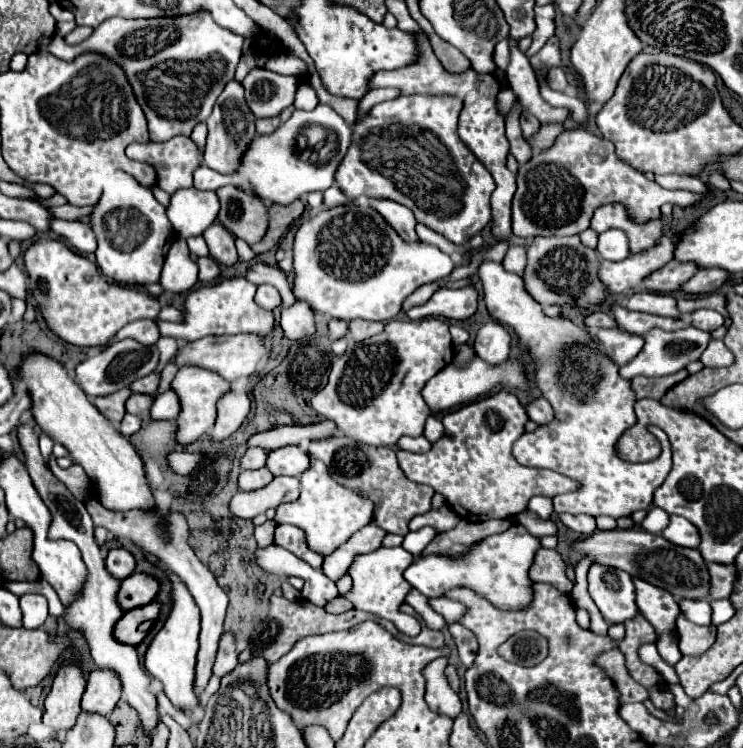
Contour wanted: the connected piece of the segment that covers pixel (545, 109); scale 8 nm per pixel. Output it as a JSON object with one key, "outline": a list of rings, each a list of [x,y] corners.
{"outline":[[[509,38],[509,42],[511,42],[511,62],[507,68],[507,80],[509,80],[509,86],[515,92],[517,100],[543,126],[545,124],[561,124],[567,118],[569,110],[567,108],[553,108],[551,104],[547,104],[541,98],[537,82],[535,82],[535,72],[529,64],[529,58],[517,48],[517,44],[511,38]]]}

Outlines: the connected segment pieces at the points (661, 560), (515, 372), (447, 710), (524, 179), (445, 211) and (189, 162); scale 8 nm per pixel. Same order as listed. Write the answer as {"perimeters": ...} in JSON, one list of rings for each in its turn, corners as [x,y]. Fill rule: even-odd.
{"perimeters":[[[[629,528],[629,530],[609,530],[609,532],[595,532],[593,536],[577,542],[573,548],[581,558],[589,556],[593,564],[611,566],[625,570],[633,578],[641,578],[657,588],[667,590],[677,600],[679,598],[707,598],[707,566],[703,564],[703,558],[697,550],[681,548],[657,534],[649,534],[641,528]]],[[[475,356],[473,362],[467,364],[465,368],[455,368],[449,364],[425,384],[421,394],[423,394],[423,400],[427,402],[431,412],[445,412],[453,406],[473,402],[479,396],[487,396],[489,390],[497,384],[505,384],[511,388],[523,388],[523,390],[527,388],[527,380],[525,380],[525,374],[523,374],[519,360],[511,360],[511,362],[505,362],[501,366],[489,366],[489,364],[483,364],[483,360],[479,360]]],[[[437,658],[431,664],[427,664],[427,668],[423,672],[427,678],[425,702],[433,712],[445,714],[451,720],[455,720],[461,712],[461,700],[447,684],[447,678],[443,674],[445,666],[447,666],[447,658]]],[[[563,128],[557,136],[555,144],[539,154],[535,154],[527,164],[519,166],[517,172],[517,192],[513,196],[513,234],[521,238],[535,236],[573,236],[581,234],[589,228],[589,220],[595,208],[603,204],[621,204],[627,210],[627,216],[635,224],[647,224],[649,220],[657,220],[659,208],[663,204],[673,204],[679,208],[691,208],[705,200],[705,194],[695,194],[687,190],[665,190],[657,182],[647,180],[641,172],[635,172],[629,164],[623,164],[615,156],[615,148],[605,138],[599,138],[583,128],[567,130]]],[[[399,96],[391,102],[381,102],[377,106],[371,108],[371,112],[357,124],[353,124],[353,140],[351,140],[351,150],[347,152],[347,156],[343,158],[343,162],[339,164],[337,172],[335,172],[335,184],[343,190],[343,194],[347,198],[359,198],[359,196],[367,196],[367,198],[379,198],[379,200],[395,200],[397,204],[405,204],[413,214],[415,220],[425,224],[427,228],[435,230],[437,234],[445,236],[449,242],[453,244],[469,244],[469,240],[475,234],[481,234],[481,230],[491,222],[491,208],[489,208],[489,196],[495,190],[495,182],[491,178],[491,174],[485,170],[485,166],[467,150],[467,146],[461,142],[459,134],[457,134],[457,116],[461,110],[461,100],[457,96]]],[[[175,136],[167,142],[131,144],[127,156],[149,162],[157,170],[158,186],[172,195],[176,190],[193,186],[193,170],[201,166],[201,150],[187,136]]]]}

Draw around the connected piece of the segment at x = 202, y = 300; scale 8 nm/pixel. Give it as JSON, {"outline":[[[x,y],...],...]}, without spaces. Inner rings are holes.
{"outline":[[[243,276],[227,278],[217,284],[199,286],[197,290],[189,292],[185,306],[183,306],[183,320],[181,322],[163,322],[155,319],[161,334],[171,336],[175,340],[195,341],[205,336],[221,336],[221,334],[257,334],[263,336],[263,340],[269,344],[273,340],[275,330],[275,318],[271,310],[259,308],[253,300],[255,296],[255,284],[247,282]],[[167,324],[175,324],[177,332],[169,332]]]}

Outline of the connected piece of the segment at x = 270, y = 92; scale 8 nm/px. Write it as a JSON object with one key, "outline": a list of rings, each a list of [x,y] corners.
{"outline":[[[253,68],[243,80],[245,102],[257,118],[275,118],[293,104],[299,80],[265,68]]]}

